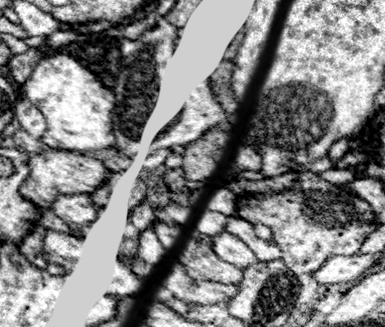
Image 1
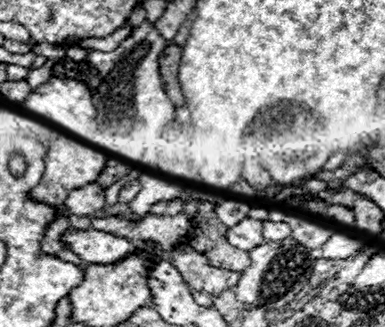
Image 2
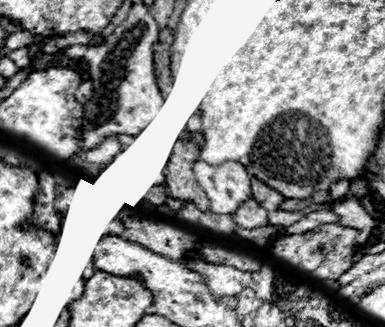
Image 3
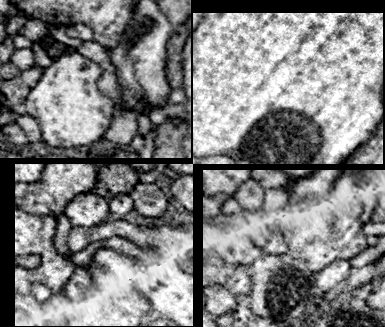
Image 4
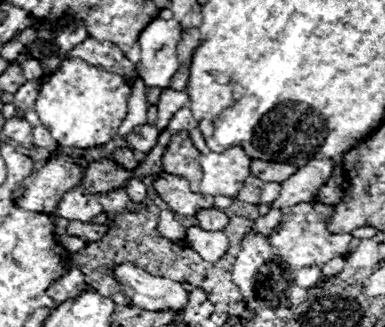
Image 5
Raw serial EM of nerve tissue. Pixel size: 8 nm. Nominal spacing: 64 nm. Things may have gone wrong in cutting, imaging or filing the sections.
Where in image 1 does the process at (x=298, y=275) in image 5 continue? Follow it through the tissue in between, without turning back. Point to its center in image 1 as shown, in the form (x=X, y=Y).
(x=344, y=268)

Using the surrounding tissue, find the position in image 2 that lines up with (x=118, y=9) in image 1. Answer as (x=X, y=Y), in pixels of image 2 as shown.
(x=103, y=25)

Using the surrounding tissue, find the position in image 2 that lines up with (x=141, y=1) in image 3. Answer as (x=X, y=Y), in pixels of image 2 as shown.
(x=149, y=13)

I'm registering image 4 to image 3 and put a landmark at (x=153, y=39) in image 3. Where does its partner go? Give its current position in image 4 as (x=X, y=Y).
(x=164, y=35)

